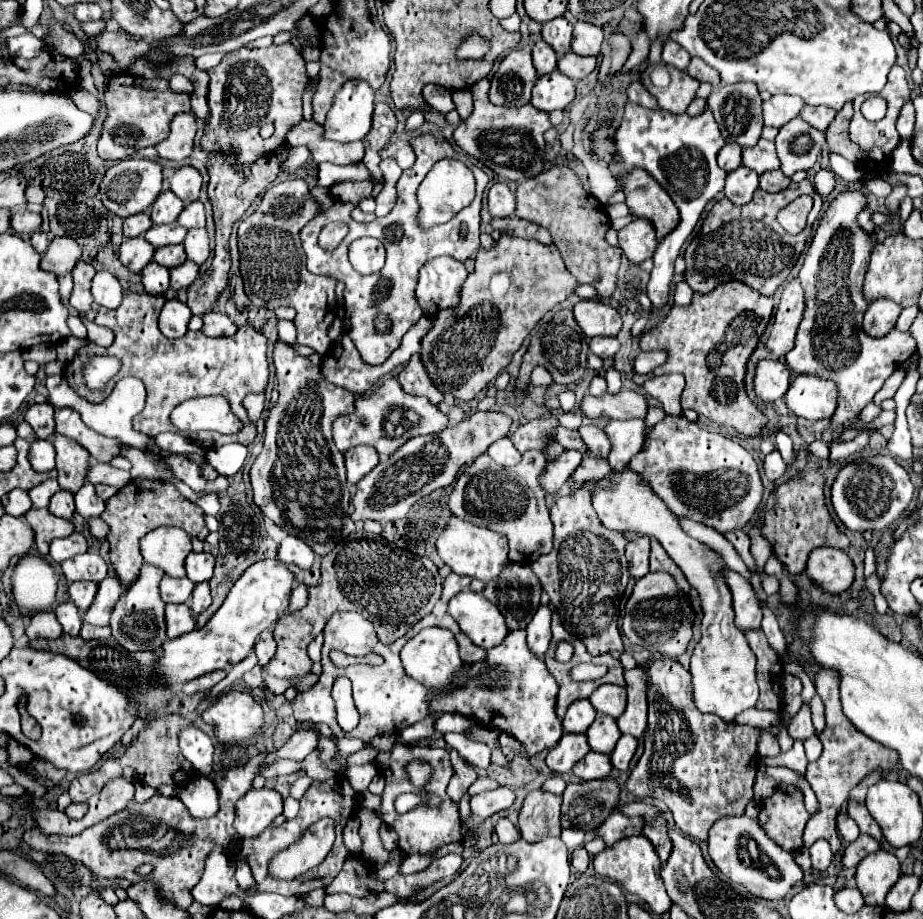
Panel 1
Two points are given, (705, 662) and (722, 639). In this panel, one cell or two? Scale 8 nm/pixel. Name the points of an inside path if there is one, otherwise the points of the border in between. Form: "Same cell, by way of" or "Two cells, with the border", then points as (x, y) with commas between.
Same cell, by way of (722, 657)

